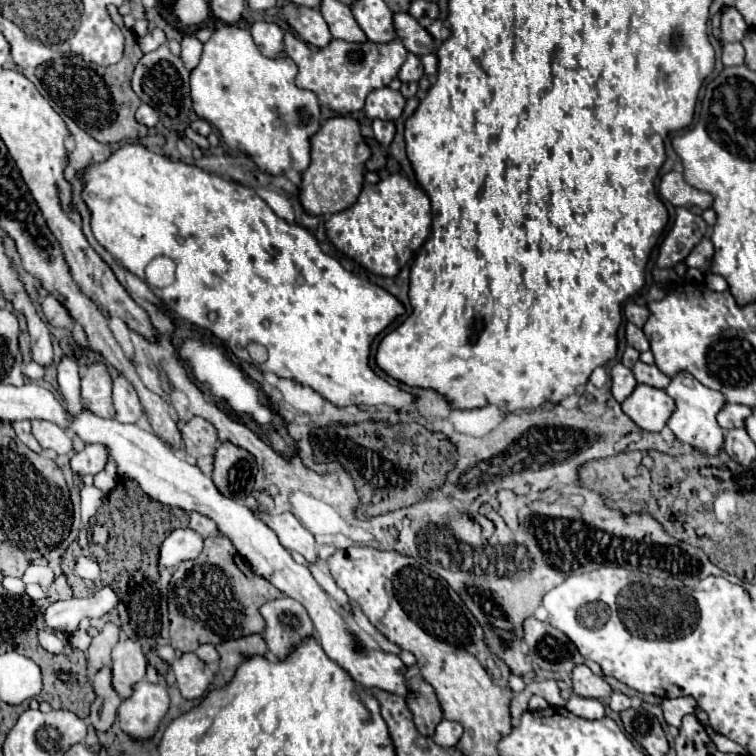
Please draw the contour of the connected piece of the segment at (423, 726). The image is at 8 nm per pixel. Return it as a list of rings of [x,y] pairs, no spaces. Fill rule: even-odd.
[[[414,678],[408,682],[408,688],[414,692],[414,696],[410,696],[406,702],[414,714],[414,722],[416,728],[420,730],[420,734],[424,736],[432,736],[436,726],[440,724],[440,720],[444,718],[440,702],[436,698],[434,688],[424,682],[422,678]]]

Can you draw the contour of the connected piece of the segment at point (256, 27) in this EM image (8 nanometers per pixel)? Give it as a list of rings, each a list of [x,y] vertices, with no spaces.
[[[254,22],[250,34],[264,56],[276,56],[282,50],[282,28],[272,22]]]

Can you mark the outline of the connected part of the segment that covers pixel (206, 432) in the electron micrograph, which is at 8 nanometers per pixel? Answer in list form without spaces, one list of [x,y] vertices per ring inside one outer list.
[[[192,418],[180,424],[186,460],[196,464],[204,474],[212,474],[214,452],[218,448],[218,432],[204,418]]]

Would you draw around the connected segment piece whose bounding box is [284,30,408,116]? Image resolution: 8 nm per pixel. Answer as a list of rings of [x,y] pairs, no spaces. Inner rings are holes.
[[[290,30],[284,32],[284,50],[298,66],[296,84],[300,88],[316,92],[322,104],[342,116],[362,110],[364,100],[372,90],[388,86],[398,76],[400,66],[404,64],[408,54],[400,40],[394,40],[390,44],[350,44],[344,40],[332,40],[326,48],[314,52]]]

